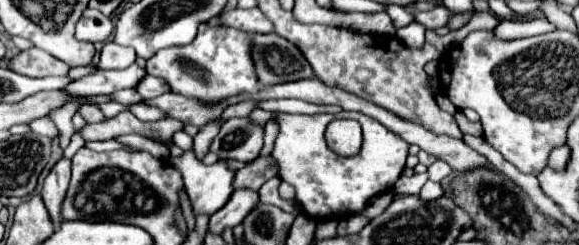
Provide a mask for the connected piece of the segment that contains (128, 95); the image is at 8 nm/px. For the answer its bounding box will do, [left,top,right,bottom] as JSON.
[109,88,143,104]

